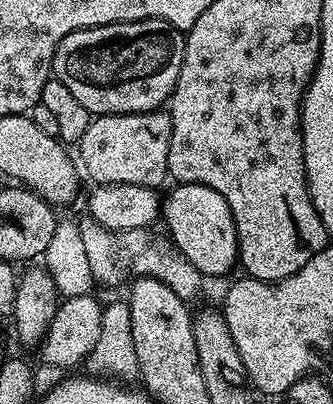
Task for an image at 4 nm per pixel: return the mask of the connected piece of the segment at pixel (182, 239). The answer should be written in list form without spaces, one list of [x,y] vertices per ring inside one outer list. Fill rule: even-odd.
[[[182,183],[173,188],[162,203],[162,223],[168,226],[167,234],[186,261],[190,261],[190,265],[194,265],[194,269],[198,269],[204,277],[224,275],[232,266],[235,268],[240,250],[234,217],[230,213],[230,205],[226,205],[226,197],[197,183]]]

